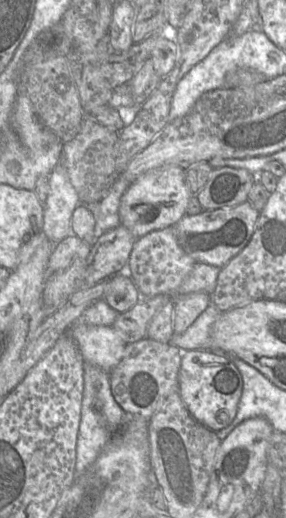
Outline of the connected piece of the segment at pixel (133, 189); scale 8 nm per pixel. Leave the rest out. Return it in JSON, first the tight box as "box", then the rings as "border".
{"box":[119,165,189,238],"border":[[[177,165],[152,169],[136,179],[125,191],[120,200],[119,215],[124,225],[135,238],[147,233],[174,226],[186,214],[189,199],[186,170]]]}

